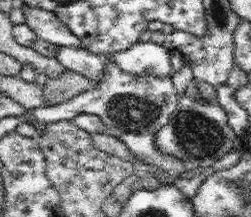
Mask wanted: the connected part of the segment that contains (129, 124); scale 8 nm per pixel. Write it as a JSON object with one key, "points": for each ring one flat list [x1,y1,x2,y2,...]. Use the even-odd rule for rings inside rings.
{"points":[[109,59,105,63,105,76,92,89,59,105,31,109,30,120,48,125,60,120,71,121,81,114,97,115,104,124,104,131,125,143,136,158,139,168,146,167,151,173,164,170,166,174,175,177,194,173,192,165,159,151,155,145,155,134,169,122,171,113,177,109,179,103,180,97,176,94,171,78,159,78,154,74,129,74]]}

